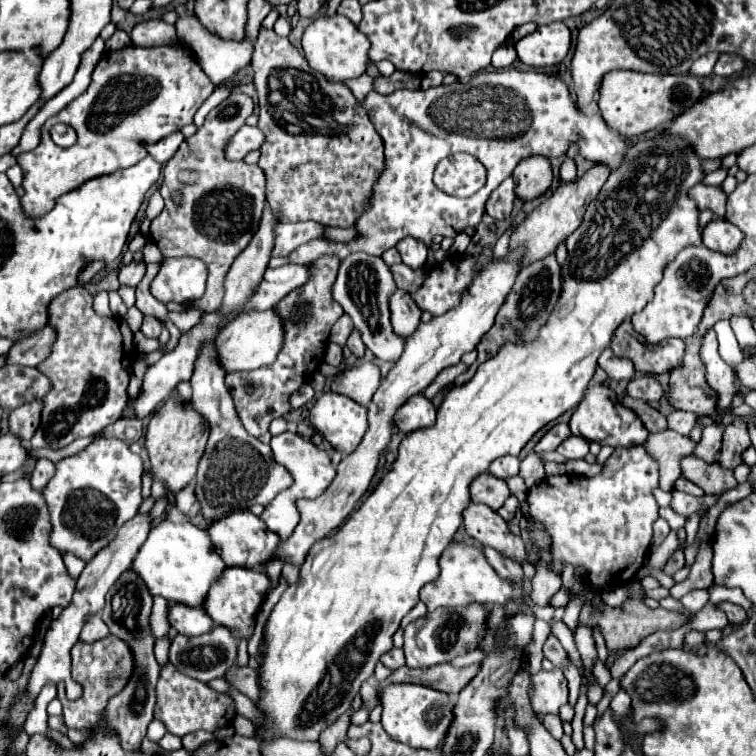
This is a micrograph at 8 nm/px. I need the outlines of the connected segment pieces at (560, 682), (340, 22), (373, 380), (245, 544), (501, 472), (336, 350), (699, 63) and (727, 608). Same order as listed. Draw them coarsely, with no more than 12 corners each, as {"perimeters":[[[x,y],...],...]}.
{"perimeters":[[[560,669],[538,671],[530,683],[530,705],[540,717],[568,703]],[[344,15],[314,19],[308,65],[330,83],[366,73],[368,39]],[[358,363],[332,381],[330,391],[368,405],[380,369]],[[250,511],[208,527],[226,565],[252,569],[280,541]],[[514,455],[492,461],[488,471],[504,479],[518,475],[520,459]],[[328,343],[324,361],[338,367],[342,361],[342,347]],[[710,51],[692,63],[690,73],[710,75],[718,53]],[[722,603],[720,609],[726,613],[732,625],[746,621],[746,611],[732,603]]]}

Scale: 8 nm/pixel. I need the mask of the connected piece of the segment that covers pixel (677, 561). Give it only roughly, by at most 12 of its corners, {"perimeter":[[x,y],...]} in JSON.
{"perimeter":[[676,551],[664,565],[666,575],[684,567],[684,553]]}

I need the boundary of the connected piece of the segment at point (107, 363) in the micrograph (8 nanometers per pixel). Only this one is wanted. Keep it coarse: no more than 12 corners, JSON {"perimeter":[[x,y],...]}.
{"perimeter":[[72,287],[48,307],[58,339],[30,449],[100,433],[126,409],[136,357],[124,319]]}

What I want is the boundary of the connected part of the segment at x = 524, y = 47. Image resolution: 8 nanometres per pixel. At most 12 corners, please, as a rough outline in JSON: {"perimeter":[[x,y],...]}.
{"perimeter":[[562,21],[542,25],[514,45],[530,67],[560,63],[570,49]]}

